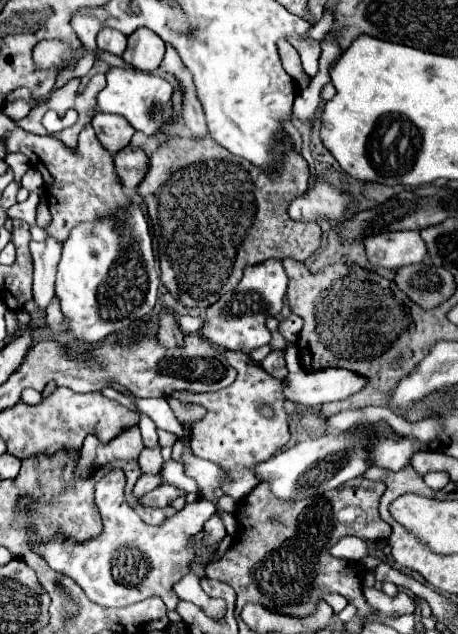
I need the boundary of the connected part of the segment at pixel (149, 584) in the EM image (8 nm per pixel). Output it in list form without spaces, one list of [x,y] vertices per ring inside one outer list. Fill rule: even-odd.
[[[111,470],[105,474],[95,488],[95,504],[103,518],[103,532],[99,538],[93,538],[85,544],[65,544],[73,540],[55,538],[45,546],[37,546],[35,550],[47,560],[47,564],[73,578],[89,600],[101,606],[129,606],[141,602],[151,596],[159,596],[169,610],[177,608],[177,594],[173,592],[173,584],[179,582],[189,572],[189,564],[195,558],[193,544],[189,538],[201,532],[205,520],[215,514],[215,504],[205,498],[197,498],[193,504],[185,504],[181,512],[167,518],[161,526],[147,526],[141,518],[129,508],[123,500],[125,474],[121,470]]]

